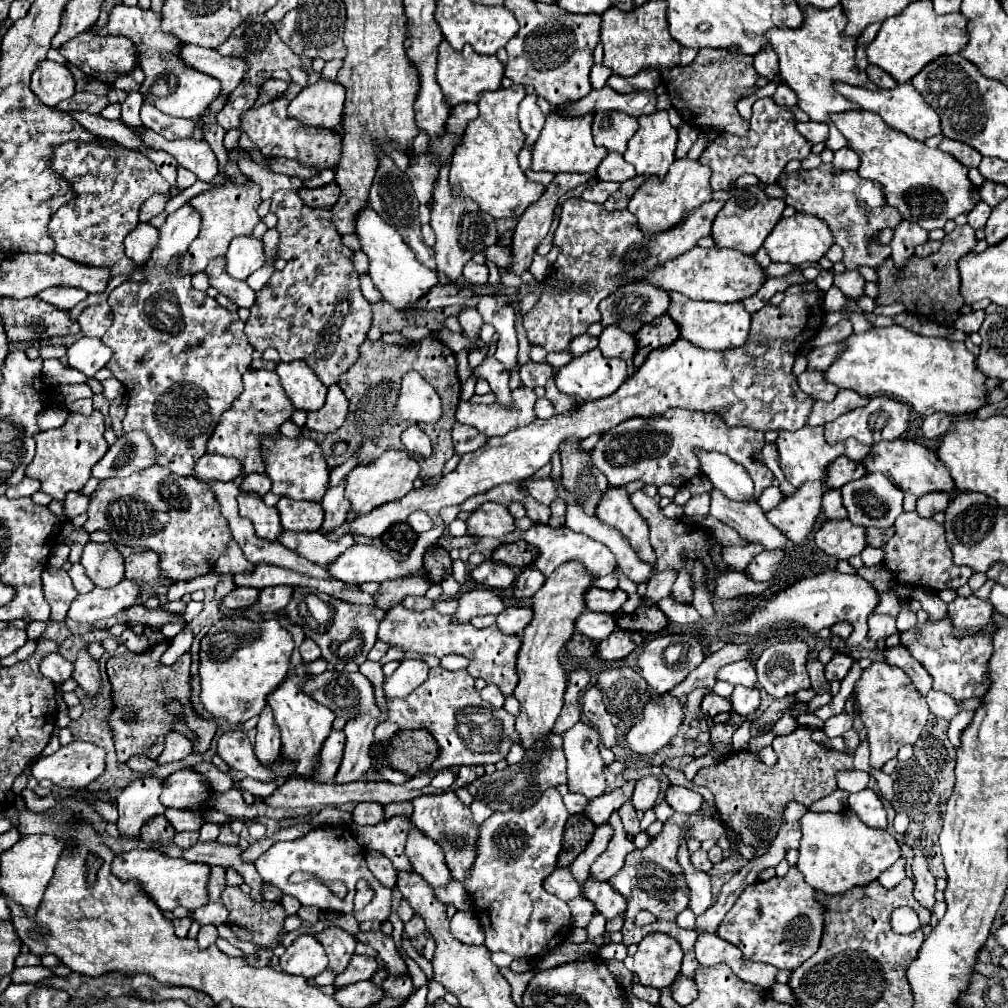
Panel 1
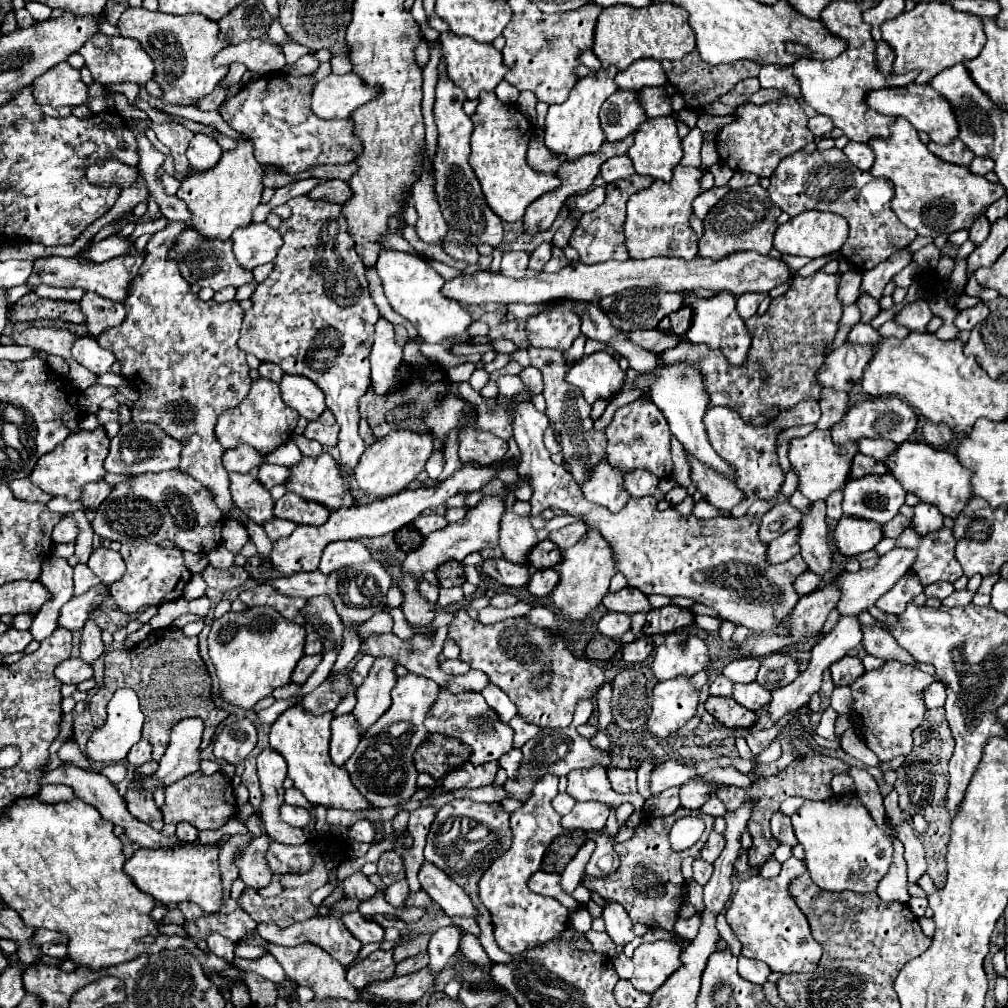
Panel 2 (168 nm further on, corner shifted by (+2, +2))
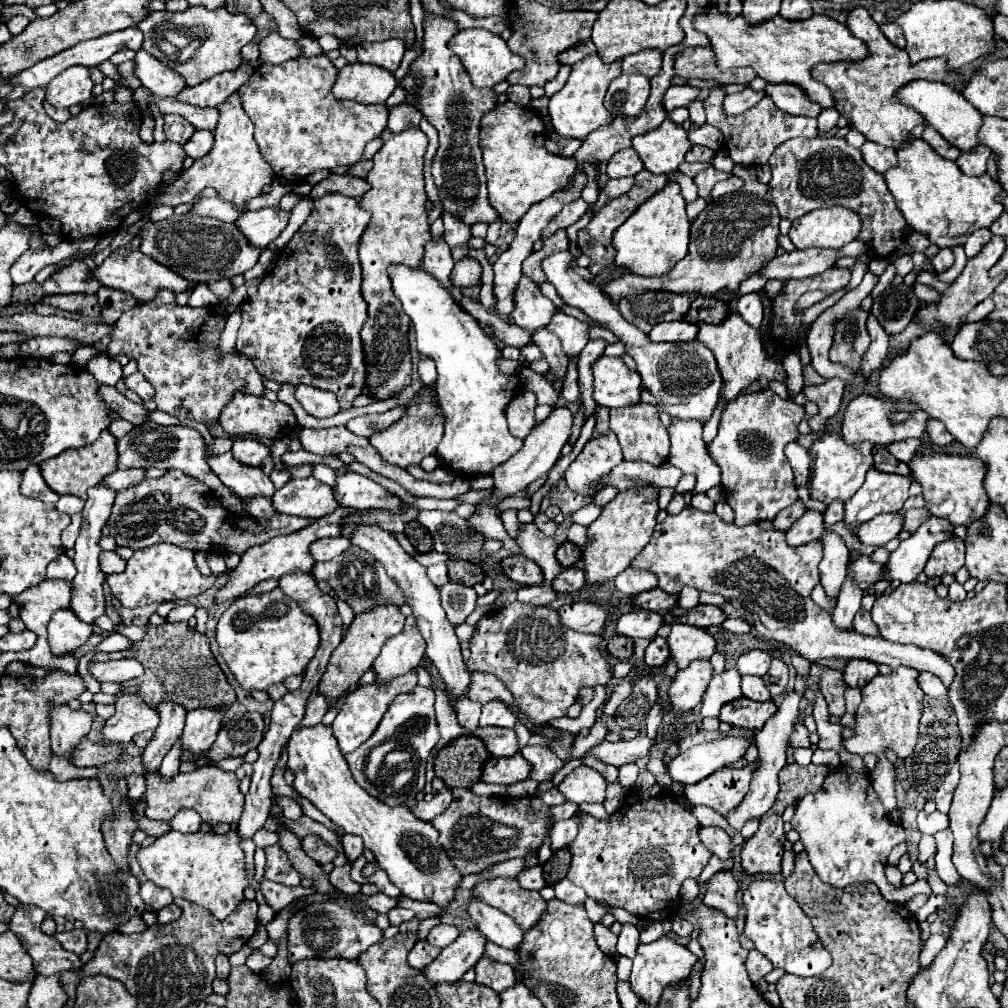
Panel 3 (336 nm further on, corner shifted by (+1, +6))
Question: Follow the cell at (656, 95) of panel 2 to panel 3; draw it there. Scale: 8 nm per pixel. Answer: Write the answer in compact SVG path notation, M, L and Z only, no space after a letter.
M671 86L663 96L663 108L671 112L679 106L689 106L689 102L697 98L697 94L699 94L699 88L693 88L693 86Z

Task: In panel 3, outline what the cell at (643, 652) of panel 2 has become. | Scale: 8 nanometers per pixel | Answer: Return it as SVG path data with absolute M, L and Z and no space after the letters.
M655 636L655 640L651 640L645 650L645 664L647 666L665 666L667 658L669 658L667 640L661 636Z

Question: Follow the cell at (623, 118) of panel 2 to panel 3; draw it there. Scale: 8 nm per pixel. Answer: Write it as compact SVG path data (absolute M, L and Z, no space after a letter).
M621 74L605 94L605 108L611 116L635 118L649 98L649 80L641 74Z

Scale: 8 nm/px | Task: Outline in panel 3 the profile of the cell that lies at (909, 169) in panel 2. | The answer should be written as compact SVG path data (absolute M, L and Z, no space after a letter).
M909 136L909 140L897 148L897 166L883 176L907 224L915 232L927 234L939 248L965 244L973 230L989 228L1003 212L1003 204L999 202L1003 198L1003 188L997 180L989 174L975 178L963 174L955 162L941 158L921 138L913 140Z

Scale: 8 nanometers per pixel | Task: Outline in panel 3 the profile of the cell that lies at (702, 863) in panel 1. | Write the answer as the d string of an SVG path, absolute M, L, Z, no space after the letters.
M719 870L707 880L707 892L703 902L711 908L721 908L729 918L737 914L737 892L739 884L733 878L731 870Z

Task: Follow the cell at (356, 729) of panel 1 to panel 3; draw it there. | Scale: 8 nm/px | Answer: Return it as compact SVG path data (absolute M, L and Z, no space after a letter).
M417 628L403 630L401 634L389 638L381 648L381 654L373 662L375 684L383 686L391 680L417 668L425 656L425 640L419 636Z

